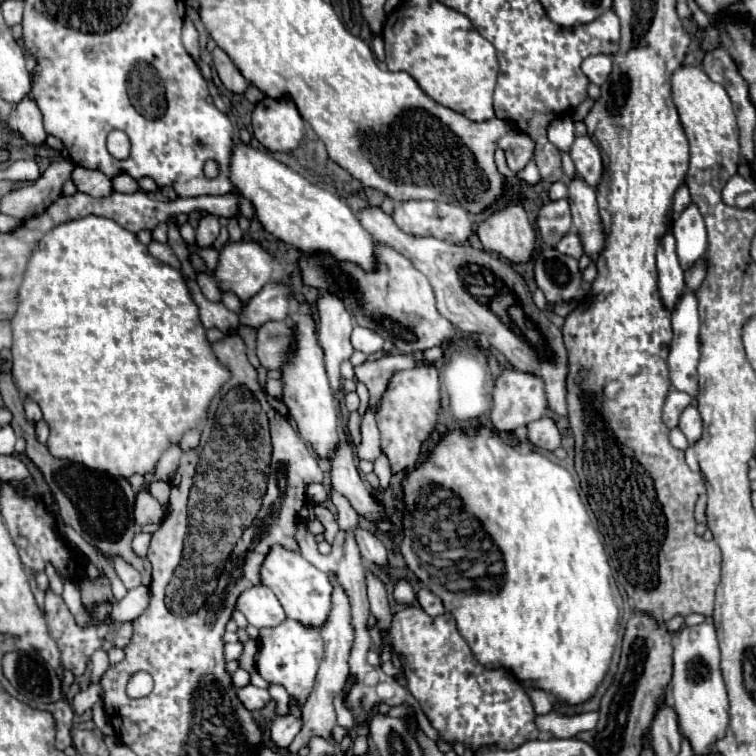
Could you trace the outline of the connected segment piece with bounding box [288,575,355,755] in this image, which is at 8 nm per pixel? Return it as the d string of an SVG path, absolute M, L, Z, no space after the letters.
M329 575L329 581L333 585L333 593L331 593L331 613L327 617L327 621L321 625L321 635L325 641L325 657L321 661L321 667L317 671L317 681L315 687L311 691L311 695L307 697L307 701L301 707L303 713L303 727L299 731L299 735L293 739L288 750L297 755L297 751L309 743L311 737L319 735L323 739L331 737L331 729L337 723L337 715L333 709L333 695L341 693L341 689L345 687L345 681L349 677L349 665L347 665L347 653L351 653L351 645L355 639L355 627L351 625L351 601L347 597L347 593L343 593L343 589L339 589L339 583L335 581L335 577Z

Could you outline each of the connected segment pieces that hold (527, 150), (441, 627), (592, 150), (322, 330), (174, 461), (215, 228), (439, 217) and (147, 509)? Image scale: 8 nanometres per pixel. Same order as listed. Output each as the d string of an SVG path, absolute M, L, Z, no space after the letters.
M511 129L507 135L499 137L497 147L505 151L507 165L513 173L523 171L535 153L535 143L531 141L531 137L527 137L523 131L517 129Z
M419 605L405 607L393 615L389 635L403 663L409 681L407 689L439 731L439 749L443 753L451 749L451 741L459 741L471 749L483 745L513 749L525 741L537 739L535 711L523 685L509 675L507 669L487 669L475 661L451 613L429 617Z
M575 135L569 155L577 167L579 177L583 177L591 187L597 187L603 171L603 161L595 143L587 135Z
M325 293L317 301L317 309L319 309L319 343L325 351L327 377L331 381L333 393L337 393L343 381L341 363L349 361L355 351L351 345L353 317L347 313L343 301L329 293Z
M171 445L159 459L157 467L155 467L155 475L153 479L167 479L171 481L177 465L179 465L179 457L181 457L181 447L179 445Z
M215 215L203 217L197 227L197 245L203 249L211 249L217 237L219 237L219 219Z
M403 201L397 203L393 219L405 233L415 237L437 237L451 243L463 243L473 231L469 213L461 205L443 201Z
M141 489L135 499L135 523L145 525L145 523L161 523L165 517L163 505L151 497L147 489Z

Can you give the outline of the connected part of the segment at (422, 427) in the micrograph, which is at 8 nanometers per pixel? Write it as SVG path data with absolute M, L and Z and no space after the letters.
M433 365L399 371L389 383L375 413L381 431L381 449L387 453L393 471L415 467L419 449L433 431L439 413L439 371Z

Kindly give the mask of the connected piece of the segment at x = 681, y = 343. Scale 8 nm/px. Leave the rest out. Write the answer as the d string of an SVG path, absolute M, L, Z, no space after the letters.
M697 263L693 269L685 271L685 293L679 299L671 321L673 321L673 341L671 341L671 351L667 357L667 365L669 365L669 379L671 385L677 391L683 391L687 395L691 395L691 399L697 397L699 393L699 375L697 375L697 365L699 365L699 315L697 315L697 299L695 299L695 291L699 289L701 281L705 277L705 263Z

